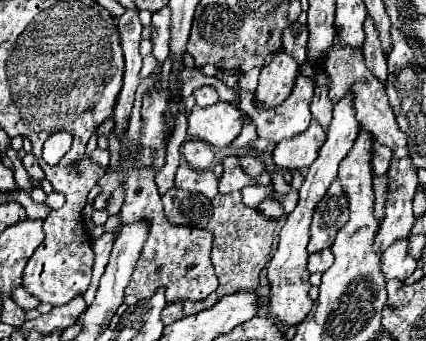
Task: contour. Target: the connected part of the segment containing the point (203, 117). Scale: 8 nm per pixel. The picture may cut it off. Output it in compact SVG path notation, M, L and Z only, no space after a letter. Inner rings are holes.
M218 101L212 107L194 107L192 115L188 117L188 135L208 141L214 147L228 147L234 137L242 131L244 123L248 121L232 103Z

